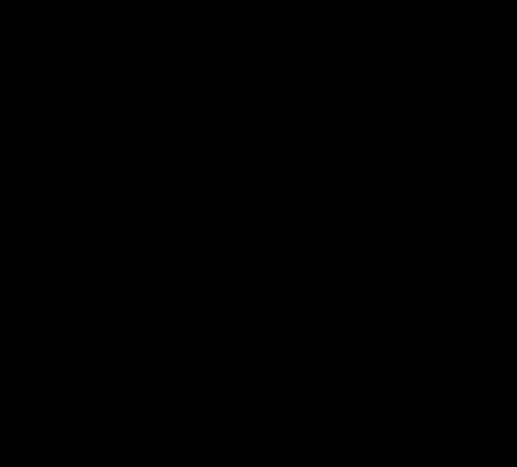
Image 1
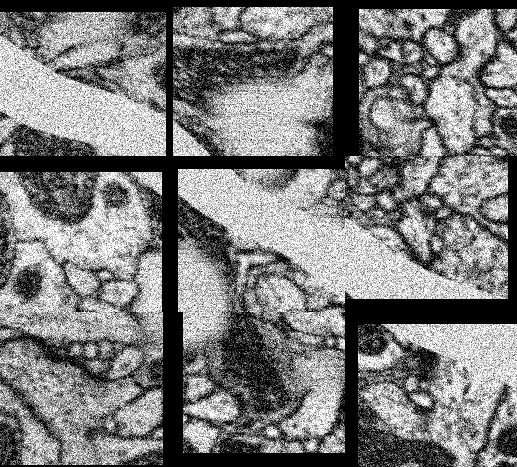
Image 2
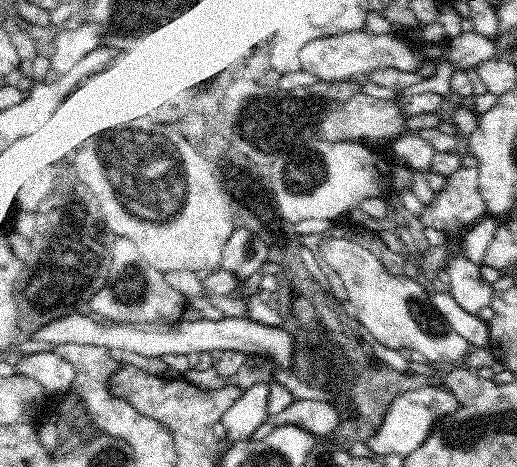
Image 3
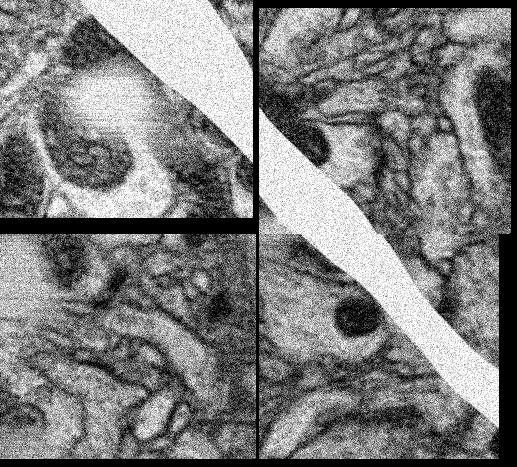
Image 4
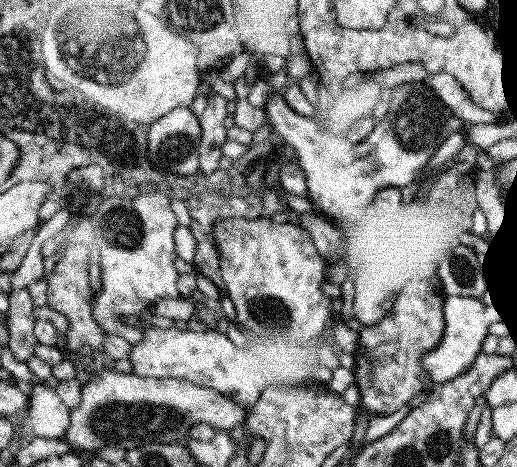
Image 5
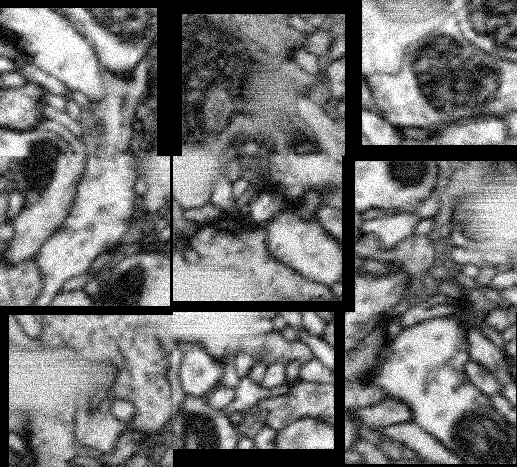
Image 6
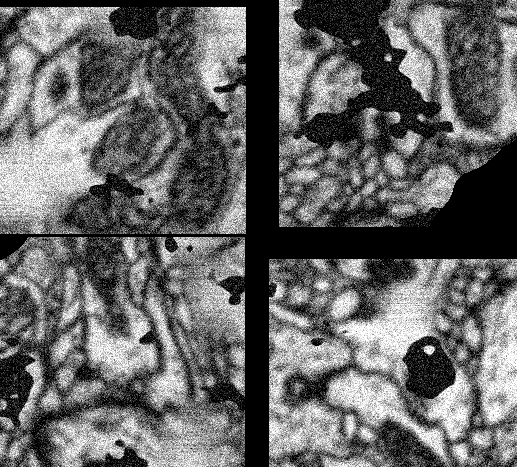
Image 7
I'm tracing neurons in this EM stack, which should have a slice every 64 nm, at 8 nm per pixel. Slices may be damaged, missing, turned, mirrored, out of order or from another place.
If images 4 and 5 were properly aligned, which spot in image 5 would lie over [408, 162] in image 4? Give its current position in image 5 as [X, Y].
[158, 327]

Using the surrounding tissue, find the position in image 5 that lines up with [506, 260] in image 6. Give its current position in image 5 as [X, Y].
[214, 117]

